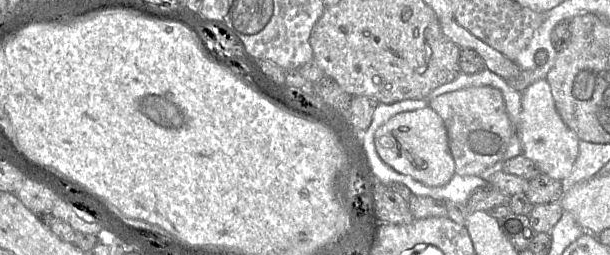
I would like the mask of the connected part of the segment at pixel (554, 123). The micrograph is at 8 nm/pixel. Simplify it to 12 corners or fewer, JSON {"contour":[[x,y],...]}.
{"contour":[[545,79],[521,93],[522,154],[541,173],[569,176],[579,138]]}

